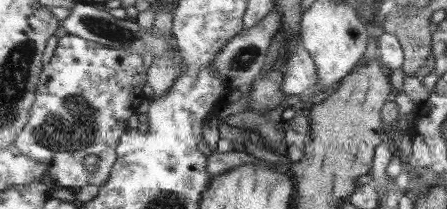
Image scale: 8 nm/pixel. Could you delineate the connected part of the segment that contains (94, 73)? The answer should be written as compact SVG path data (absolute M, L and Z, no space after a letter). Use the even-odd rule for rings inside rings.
M77 35L62 36L50 62L43 67L36 103L16 147L34 161L48 165L56 185L74 192L84 185L101 188L119 159L117 147L129 131L128 119L150 97L148 74L149 68L138 53L112 49ZM86 155L99 157L93 173L84 167Z

